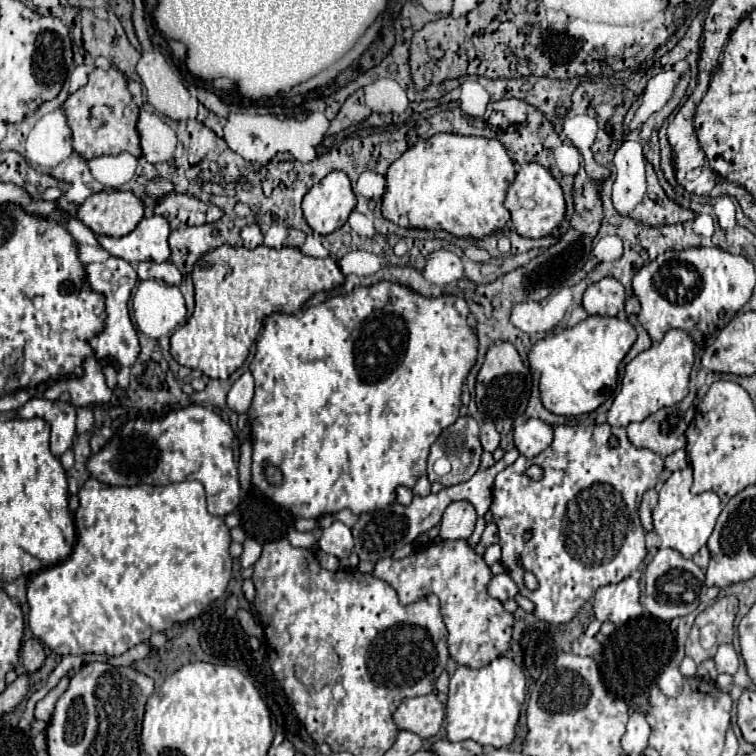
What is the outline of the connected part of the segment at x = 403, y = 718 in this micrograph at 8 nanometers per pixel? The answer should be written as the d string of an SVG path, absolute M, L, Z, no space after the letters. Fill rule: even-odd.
M435 693L405 699L393 713L393 721L399 729L417 733L421 739L433 737L443 725L445 709Z

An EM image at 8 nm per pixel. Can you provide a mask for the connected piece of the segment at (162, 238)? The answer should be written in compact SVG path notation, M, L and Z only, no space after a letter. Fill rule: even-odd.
M153 215L145 217L135 231L131 231L125 237L107 237L107 235L97 235L97 241L103 249L109 251L109 255L125 259L133 265L141 261L153 261L153 263L163 263L169 259L169 223L165 217Z

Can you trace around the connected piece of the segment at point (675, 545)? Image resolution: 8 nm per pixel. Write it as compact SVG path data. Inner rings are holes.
M691 467L673 471L673 475L663 483L663 487L659 491L659 503L653 509L655 533L661 537L661 547L677 549L685 557L693 557L707 543L709 535L713 533L715 521L723 509L717 493L705 491L705 493L693 495L691 493L691 481L693 481Z

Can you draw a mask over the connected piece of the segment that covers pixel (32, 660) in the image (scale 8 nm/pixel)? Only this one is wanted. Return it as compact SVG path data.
M29 639L29 641L23 643L21 659L23 659L23 665L25 665L27 673L37 671L45 663L45 649L39 643L39 639Z

